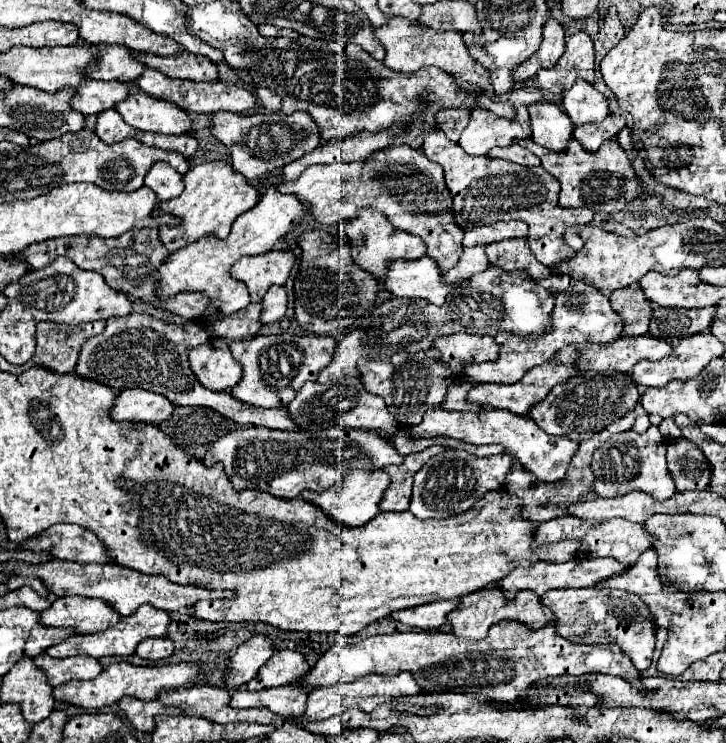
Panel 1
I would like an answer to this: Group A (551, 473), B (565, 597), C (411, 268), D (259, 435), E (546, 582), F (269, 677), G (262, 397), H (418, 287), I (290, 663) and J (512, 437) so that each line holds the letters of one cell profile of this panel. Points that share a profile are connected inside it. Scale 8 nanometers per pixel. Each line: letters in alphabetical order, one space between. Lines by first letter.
A J
B
C H
D
E
F I
G

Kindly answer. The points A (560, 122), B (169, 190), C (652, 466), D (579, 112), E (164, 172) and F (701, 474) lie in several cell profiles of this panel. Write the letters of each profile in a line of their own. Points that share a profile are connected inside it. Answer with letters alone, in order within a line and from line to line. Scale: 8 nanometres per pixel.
A
B E
C
D
F

